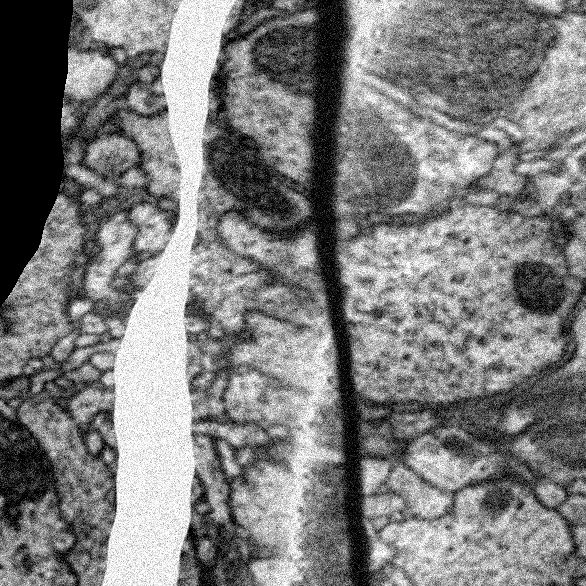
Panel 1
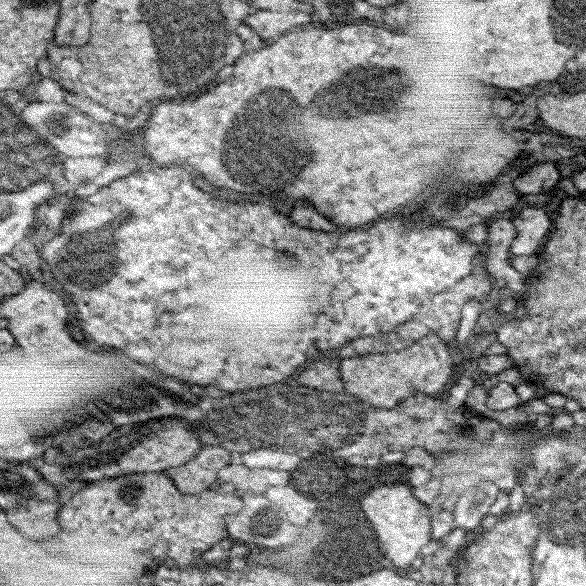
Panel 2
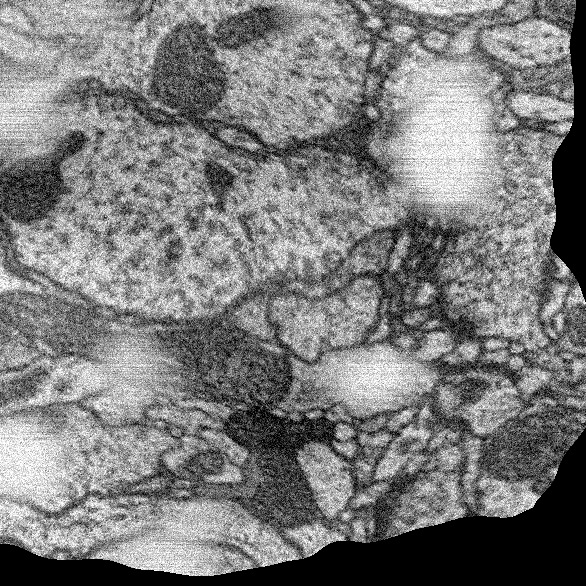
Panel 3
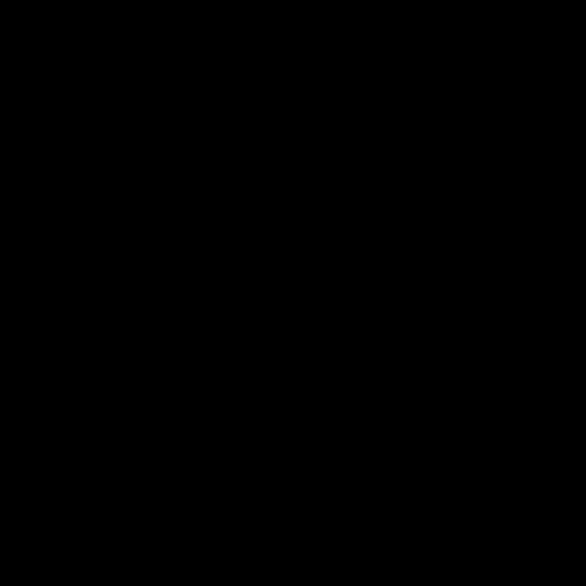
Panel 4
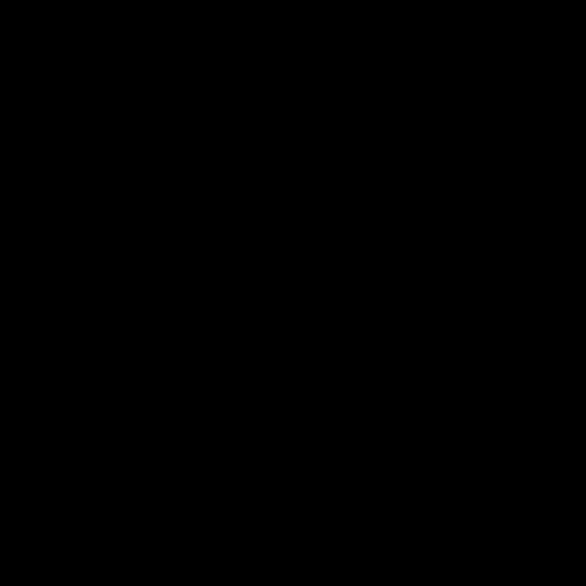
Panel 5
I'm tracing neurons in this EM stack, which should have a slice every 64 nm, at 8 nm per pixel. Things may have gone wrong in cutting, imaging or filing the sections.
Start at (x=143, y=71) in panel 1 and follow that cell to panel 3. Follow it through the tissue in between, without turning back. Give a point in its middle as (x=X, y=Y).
(x=435, y=39)

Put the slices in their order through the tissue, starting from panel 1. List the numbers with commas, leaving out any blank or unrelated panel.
1, 2, 3

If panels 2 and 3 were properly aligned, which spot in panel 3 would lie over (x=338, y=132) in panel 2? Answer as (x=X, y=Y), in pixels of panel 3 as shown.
(x=241, y=61)

